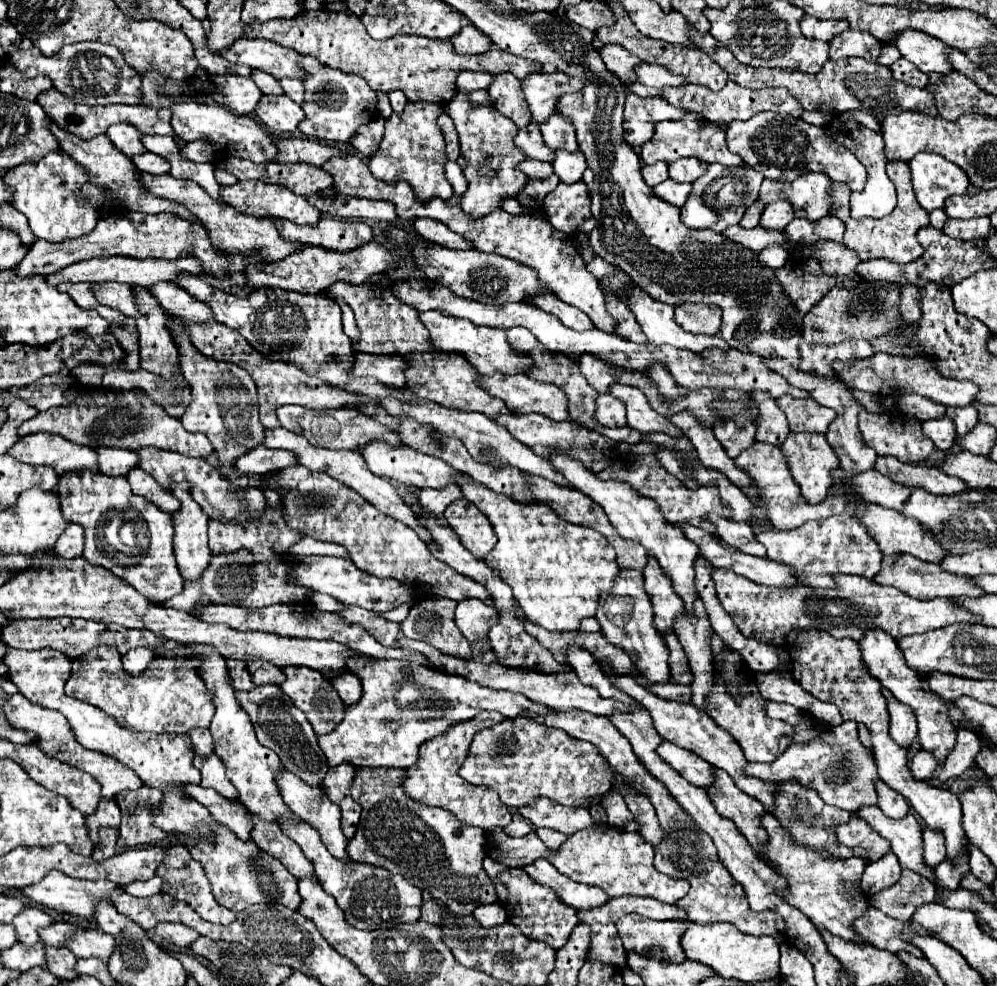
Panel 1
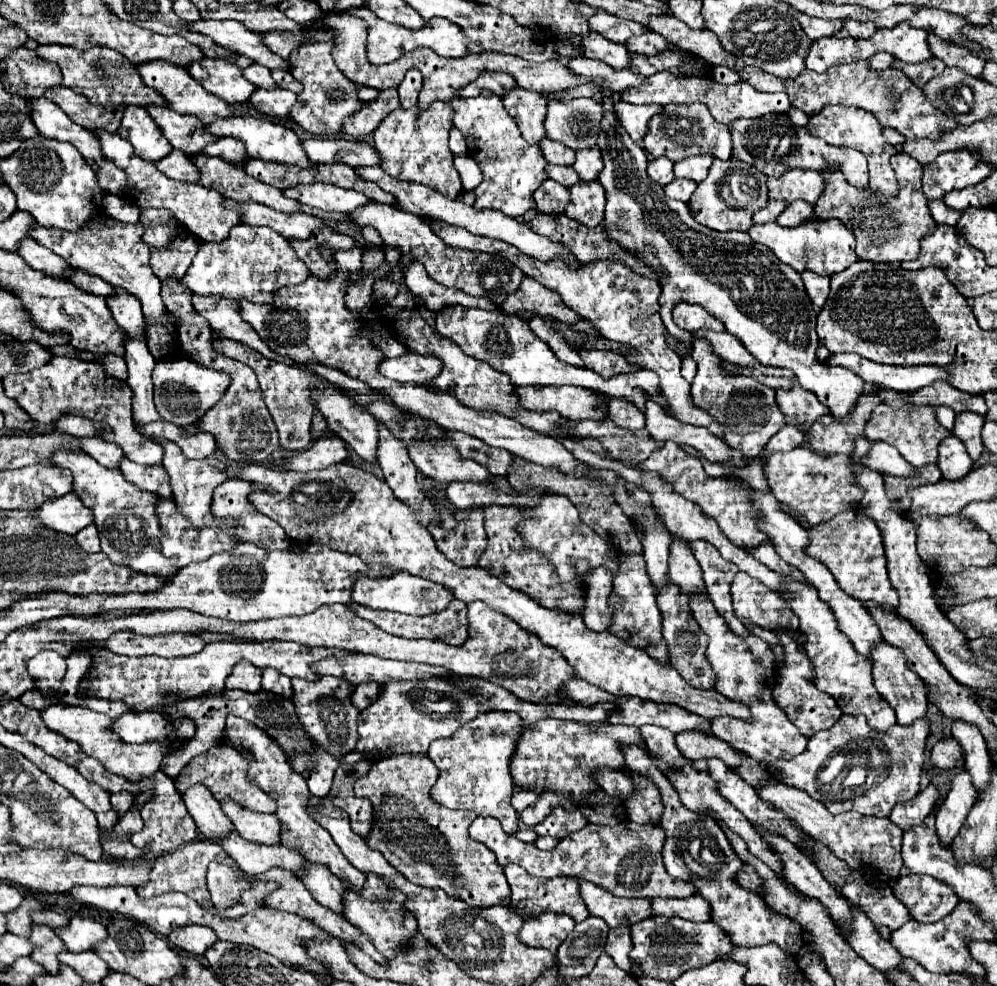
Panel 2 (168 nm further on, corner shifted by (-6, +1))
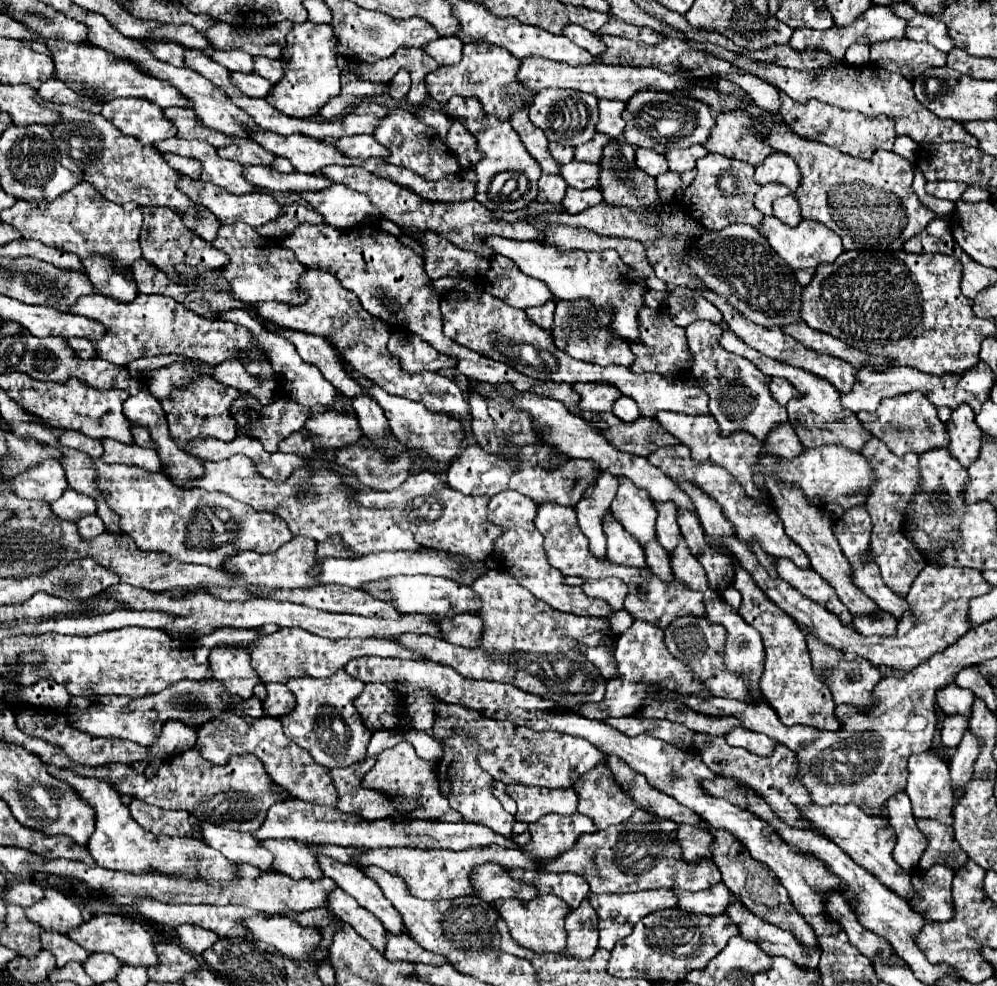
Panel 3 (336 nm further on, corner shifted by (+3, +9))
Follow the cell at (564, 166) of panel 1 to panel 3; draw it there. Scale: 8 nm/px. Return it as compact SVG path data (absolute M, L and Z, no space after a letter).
M595 133L591 141L577 145L575 147L575 161L585 161L585 163L597 163L601 159L601 149L605 143L609 143L611 137L605 137L603 133Z

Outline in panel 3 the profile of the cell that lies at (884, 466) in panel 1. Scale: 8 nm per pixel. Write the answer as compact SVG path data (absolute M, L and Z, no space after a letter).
M723 329L721 337L719 337L719 345L735 355L741 355L745 359L749 359L761 373L765 375L775 375L775 377L785 377L789 379L795 389L799 393L803 393L801 399L793 399L787 404L787 413L789 416L789 423L793 425L793 429L797 431L801 443L805 447L819 447L819 445L841 445L847 447L851 451L861 451L863 445L873 437L861 423L857 417L845 417L845 413L841 413L841 405L837 405L837 397L839 391L833 389L833 385L809 371L791 367L787 363L781 363L777 359L765 357L763 353L759 353L757 349L745 345L745 341L741 341L731 329Z

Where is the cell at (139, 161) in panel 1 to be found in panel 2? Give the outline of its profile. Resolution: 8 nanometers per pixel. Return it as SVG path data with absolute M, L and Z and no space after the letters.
M176 149L166 155L164 159L154 163L164 175L168 175L170 179L178 179L178 181L188 181L188 183L198 183L200 181L200 173L196 169L196 165L184 155L178 153Z

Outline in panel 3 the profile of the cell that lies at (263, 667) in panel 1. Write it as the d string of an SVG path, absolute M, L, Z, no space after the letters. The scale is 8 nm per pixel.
M263 683L267 689L267 699L263 701L263 711L269 717L281 717L293 709L293 693L289 693L285 683Z

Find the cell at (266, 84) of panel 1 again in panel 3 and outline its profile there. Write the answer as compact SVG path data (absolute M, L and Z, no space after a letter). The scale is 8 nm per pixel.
M213 51L211 59L229 71L253 73L253 57L245 51Z

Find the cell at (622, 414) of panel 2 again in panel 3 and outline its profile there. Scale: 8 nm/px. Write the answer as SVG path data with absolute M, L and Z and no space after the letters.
M621 395L615 403L613 403L613 415L619 417L625 423L633 423L639 417L639 409L635 407L635 401L631 401L631 397Z

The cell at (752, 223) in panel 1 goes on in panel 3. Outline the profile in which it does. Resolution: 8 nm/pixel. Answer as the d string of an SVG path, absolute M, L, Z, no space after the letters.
M765 185L761 187L761 191L755 195L755 207L763 213L763 215L771 215L771 203L781 197L787 195L789 189L785 189L785 185Z

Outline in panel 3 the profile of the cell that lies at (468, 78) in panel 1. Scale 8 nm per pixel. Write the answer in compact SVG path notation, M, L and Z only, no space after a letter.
M467 43L463 47L463 57L459 63L435 69L433 73L429 73L425 83L431 99L435 99L437 103L445 103L453 95L473 95L481 101L485 113L509 119L509 113L513 113L513 109L517 109L521 101L531 101L531 91L515 79L517 65L519 61L505 49L497 49L495 45L485 43Z

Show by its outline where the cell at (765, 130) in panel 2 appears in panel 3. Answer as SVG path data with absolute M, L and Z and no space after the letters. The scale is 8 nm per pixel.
M737 109L733 113L717 113L717 125L705 149L709 153L719 153L731 159L747 161L751 165L761 165L775 149L765 143L761 121L749 117L745 109Z

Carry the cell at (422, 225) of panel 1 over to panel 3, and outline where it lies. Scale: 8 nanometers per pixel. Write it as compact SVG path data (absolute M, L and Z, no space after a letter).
M485 237L485 243L499 255L509 257L517 263L517 267L535 277L545 281L551 293L563 301L575 299L591 299L597 309L611 307L611 323L609 331L615 337L621 337L629 343L641 343L639 339L639 311L643 309L643 295L649 289L647 283L637 275L635 269L625 265L617 251L563 251L555 245L543 245L537 241L513 241L505 237Z

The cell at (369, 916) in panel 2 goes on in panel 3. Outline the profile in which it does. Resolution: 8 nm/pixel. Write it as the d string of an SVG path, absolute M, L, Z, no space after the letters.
M387 933L385 939L387 939L385 957L389 957L389 961L401 959L401 961L417 961L417 963L431 963L431 965L447 963L445 957L417 945L417 941L413 941L407 933L399 933L399 935Z

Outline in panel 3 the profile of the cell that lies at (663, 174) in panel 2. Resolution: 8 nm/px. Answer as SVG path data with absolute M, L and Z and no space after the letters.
M639 147L639 149L635 151L635 161L637 161L637 165L639 165L647 175L651 175L651 177L657 177L657 175L669 171L667 159L665 159L661 153L655 153L653 149L643 149L643 147Z

